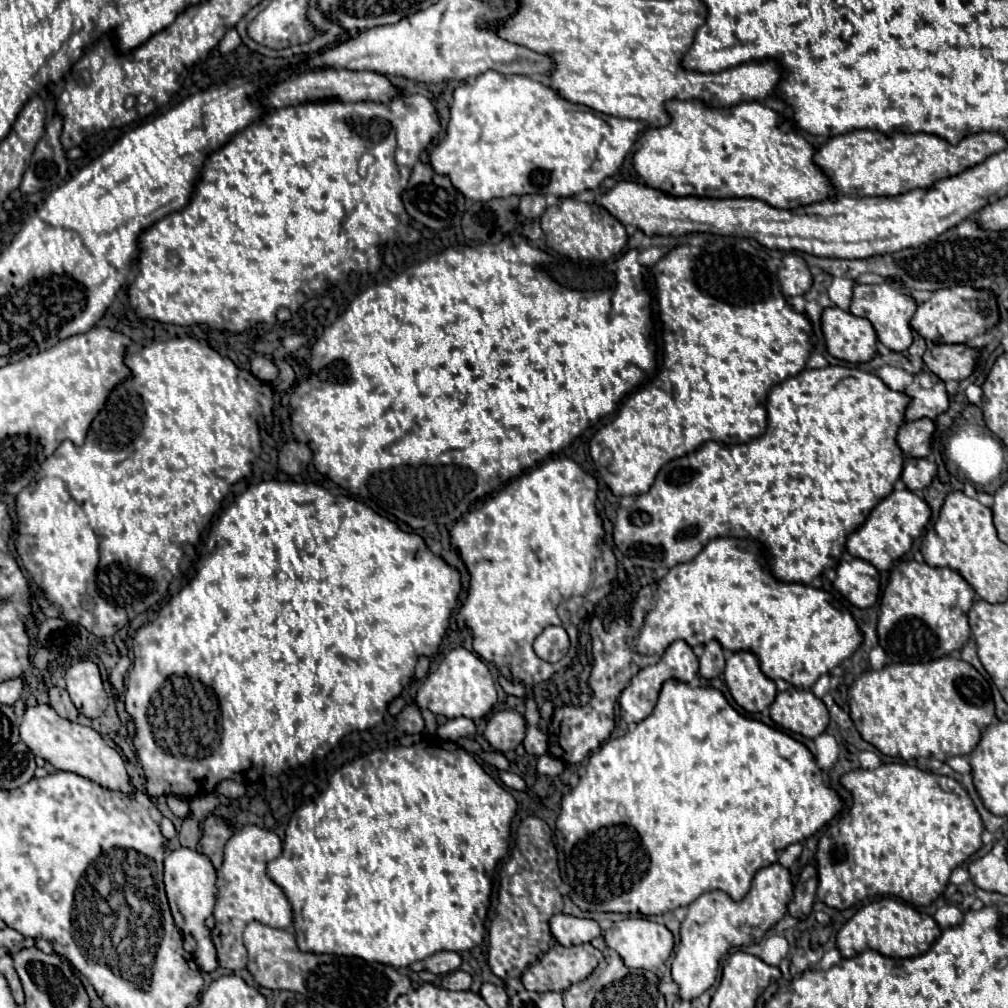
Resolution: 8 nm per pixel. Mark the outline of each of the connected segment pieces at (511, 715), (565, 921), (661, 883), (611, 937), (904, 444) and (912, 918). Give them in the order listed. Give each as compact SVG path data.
M513 710L497 712L489 718L483 736L499 752L515 750L525 736L525 720Z
M555 914L549 920L549 930L551 930L551 936L561 946L575 946L575 944L591 942L593 938L601 936L601 928L595 920L573 918L567 914Z
M667 680L661 688L659 700L643 722L632 724L624 730L625 722L620 719L616 723L609 742L605 742L597 752L591 754L585 776L579 780L569 794L561 798L561 812L555 824L557 840L565 854L565 872L567 884L571 886L569 898L575 906L589 912L619 912L619 914L643 914L643 916L659 916L673 912L679 906L689 906L695 898L709 890L723 890L733 900L741 900L749 886L753 874L769 864L779 860L779 854L793 842L801 842L813 836L821 826L825 826L839 810L839 796L823 784L823 772L817 768L813 754L797 740L787 736L781 730L769 728L763 722L741 716L733 706L725 700L725 696L715 688L689 688L685 682Z
M627 918L621 922L615 922L607 932L603 932L603 940L607 948L615 950L627 968L643 968L643 970L657 970L671 954L673 950L673 936L671 932L657 922L651 922L647 918Z
M929 418L905 422L897 434L897 444L903 456L905 458L925 458L931 452L933 430L935 430L935 424Z
M881 898L863 906L837 934L837 948L843 958L851 958L867 948L889 958L915 958L925 954L931 944L941 936L941 928L929 914L917 912L913 906L895 898Z

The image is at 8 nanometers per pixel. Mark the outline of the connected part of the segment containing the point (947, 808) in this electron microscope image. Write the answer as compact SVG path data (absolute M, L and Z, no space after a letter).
M889 762L889 764L881 764L879 768L875 770L853 770L853 772L847 772L841 776L841 784L845 790L851 792L853 796L853 806L849 810L849 814L845 818L839 820L837 828L839 828L839 834L837 838L829 838L829 836L823 836L819 840L819 846L817 846L817 872L819 872L819 888L817 888L817 896L821 902L825 902L827 906L831 908L837 908L837 910L847 910L851 908L853 904L869 898L869 896L895 896L895 898L901 898L913 906L927 906L931 904L947 886L949 882L949 876L953 872L953 868L957 868L959 864L963 864L969 856L973 856L979 848L981 848L981 832L983 832L983 824L981 824L981 816L979 812L975 810L969 794L965 792L965 788L949 778L949 776L939 776L939 774L931 774L931 772L925 772L925 770L919 770L915 766L909 766L909 764L899 764L899 762Z

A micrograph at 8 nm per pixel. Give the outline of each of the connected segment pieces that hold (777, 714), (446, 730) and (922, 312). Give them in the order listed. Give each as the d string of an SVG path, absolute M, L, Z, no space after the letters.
M791 686L785 692L779 692L771 704L771 720L785 730L815 740L825 732L829 712L825 704L811 694L811 690Z
M455 718L455 720L449 720L447 724L439 726L437 728L437 736L443 738L443 740L457 740L457 738L463 738L463 736L473 736L475 734L475 728L473 728L473 722L469 718Z
M953 286L935 290L929 300L917 306L917 312L911 320L911 328L925 338L927 342L937 344L967 344L979 334L985 334L997 322L997 304L991 292L975 290L971 286Z

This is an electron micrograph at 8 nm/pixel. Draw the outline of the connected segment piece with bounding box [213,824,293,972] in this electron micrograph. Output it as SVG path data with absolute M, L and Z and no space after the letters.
M243 826L225 844L223 866L217 870L217 904L215 904L215 928L213 944L217 948L219 966L227 970L243 970L247 966L247 950L243 948L243 930L251 920L267 924L271 928L287 928L293 922L291 904L283 890L265 874L267 862L281 854L281 840L275 832L259 826Z

